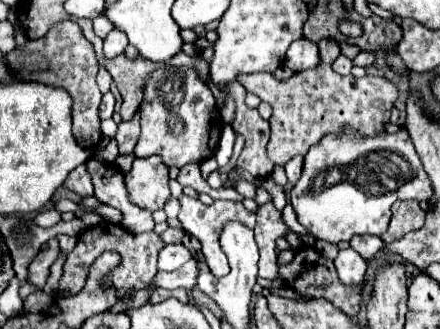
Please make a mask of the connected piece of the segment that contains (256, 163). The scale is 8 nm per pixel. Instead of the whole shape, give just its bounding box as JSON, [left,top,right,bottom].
[228,81,274,177]

